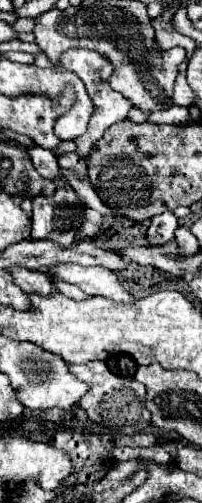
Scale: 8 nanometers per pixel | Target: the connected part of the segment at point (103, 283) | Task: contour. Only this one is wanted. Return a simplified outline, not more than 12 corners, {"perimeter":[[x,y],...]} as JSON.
{"perimeter":[[58,264],[48,276],[114,302],[134,298],[102,266]]}

